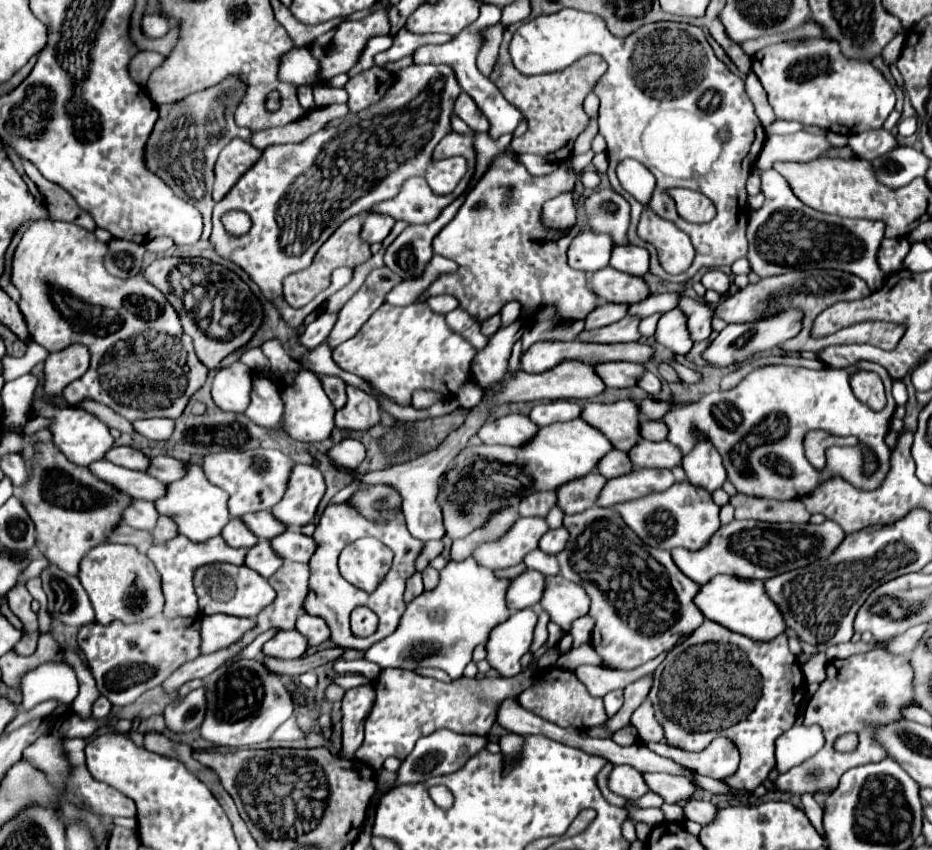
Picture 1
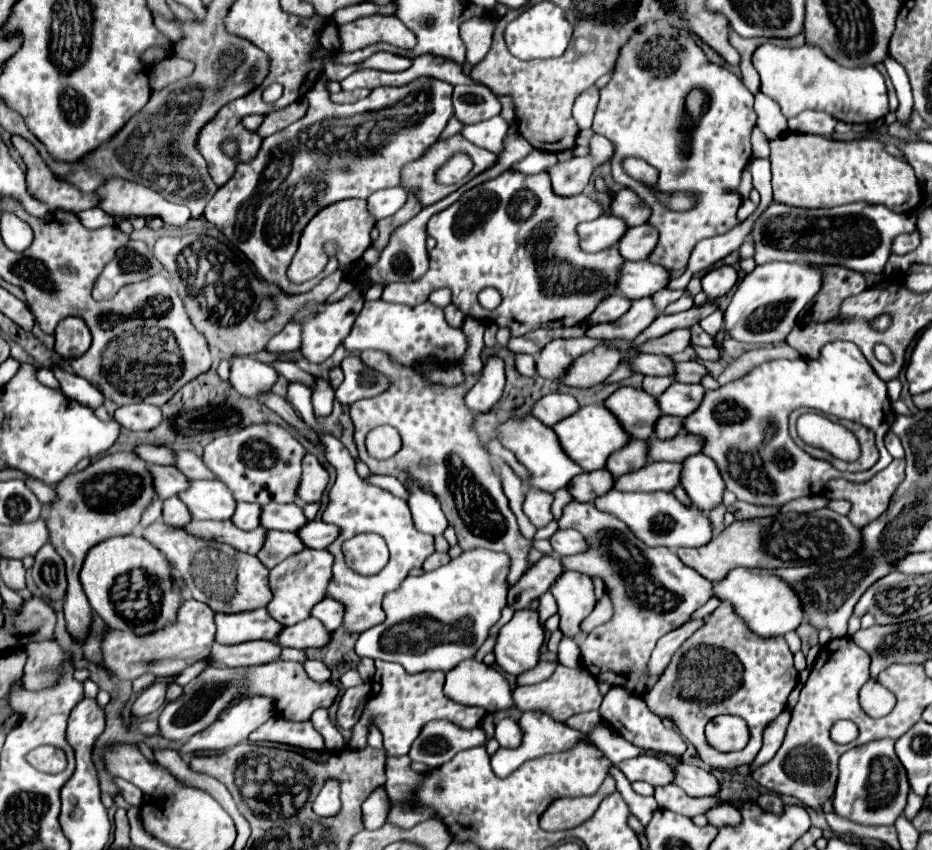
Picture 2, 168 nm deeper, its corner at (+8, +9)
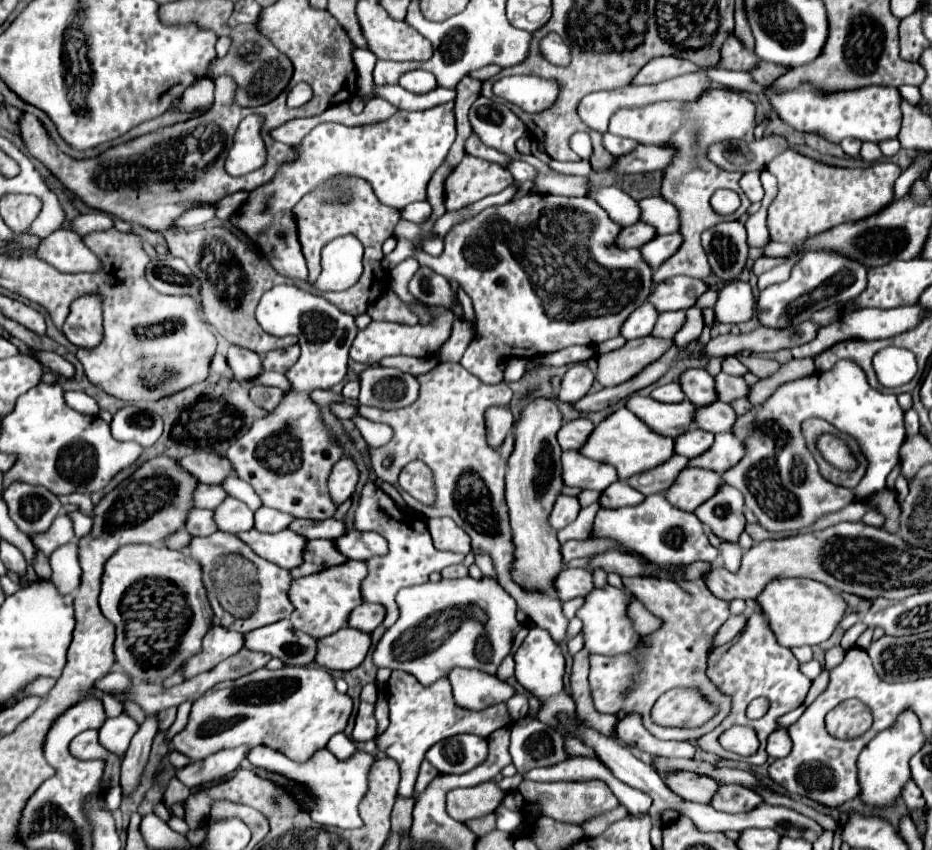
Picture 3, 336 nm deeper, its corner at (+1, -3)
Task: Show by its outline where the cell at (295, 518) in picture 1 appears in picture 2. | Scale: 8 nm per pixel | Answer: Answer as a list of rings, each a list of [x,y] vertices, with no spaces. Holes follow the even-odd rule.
[[[306,454],[302,460],[302,488],[298,490],[304,502],[320,502],[328,486],[328,470],[318,462],[314,454]]]

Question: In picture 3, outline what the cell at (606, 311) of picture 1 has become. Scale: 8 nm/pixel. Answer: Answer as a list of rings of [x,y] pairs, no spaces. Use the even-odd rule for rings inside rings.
[[[645,302],[641,304],[641,308],[637,308],[629,320],[625,320],[625,326],[621,326],[621,336],[625,340],[633,340],[633,338],[641,338],[641,336],[649,336],[655,320],[657,320],[657,310]]]

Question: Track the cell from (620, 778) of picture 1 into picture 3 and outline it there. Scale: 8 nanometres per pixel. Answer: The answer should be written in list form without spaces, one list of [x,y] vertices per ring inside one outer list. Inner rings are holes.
[[[675,772],[673,776],[669,776],[669,780],[665,780],[665,784],[669,784],[669,788],[677,792],[677,796],[703,804],[707,804],[719,788],[713,778],[699,776],[695,772]]]

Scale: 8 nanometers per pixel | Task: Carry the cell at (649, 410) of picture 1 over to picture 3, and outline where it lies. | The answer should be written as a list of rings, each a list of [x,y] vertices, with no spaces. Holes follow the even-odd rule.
[[[715,400],[713,404],[709,406],[697,406],[697,412],[695,412],[695,420],[693,424],[705,432],[729,432],[731,426],[733,426],[733,420],[735,420],[735,412],[729,404],[725,402],[719,402]]]

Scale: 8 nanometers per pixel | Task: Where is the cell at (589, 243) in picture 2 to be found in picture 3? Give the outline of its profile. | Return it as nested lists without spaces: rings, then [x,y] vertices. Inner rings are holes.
[[[643,222],[631,224],[623,228],[617,236],[617,246],[619,248],[641,248],[645,242],[649,242],[655,236],[655,230]]]

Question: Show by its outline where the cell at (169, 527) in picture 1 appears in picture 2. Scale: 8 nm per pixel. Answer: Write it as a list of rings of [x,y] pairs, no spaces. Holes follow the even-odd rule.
[[[168,498],[164,500],[164,518],[162,518],[166,524],[174,524],[174,526],[184,526],[192,520],[186,504],[180,500],[180,498]]]

